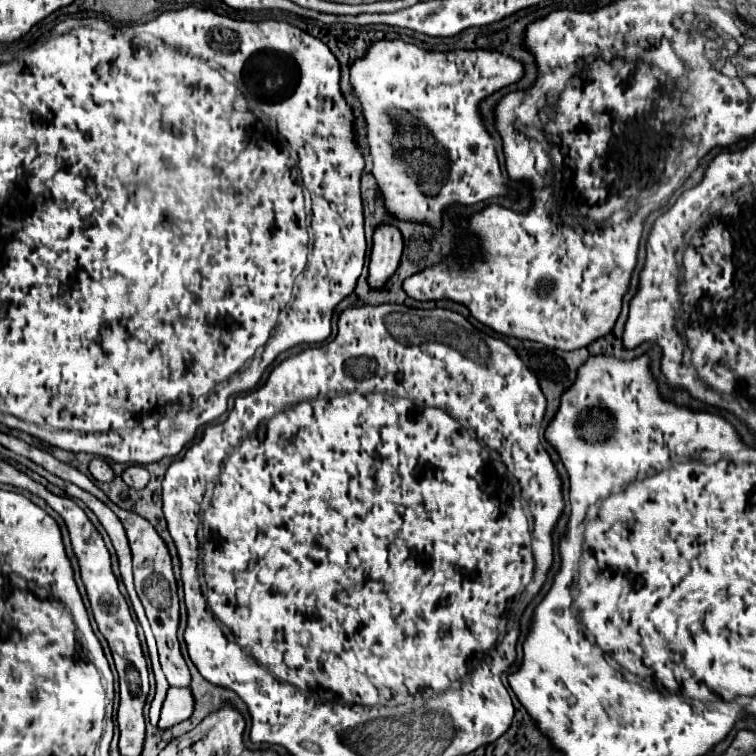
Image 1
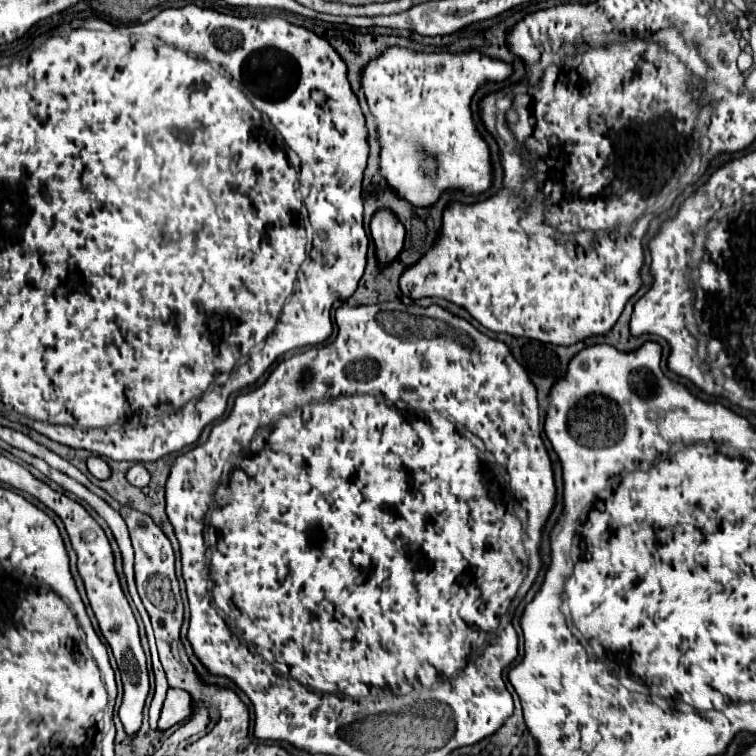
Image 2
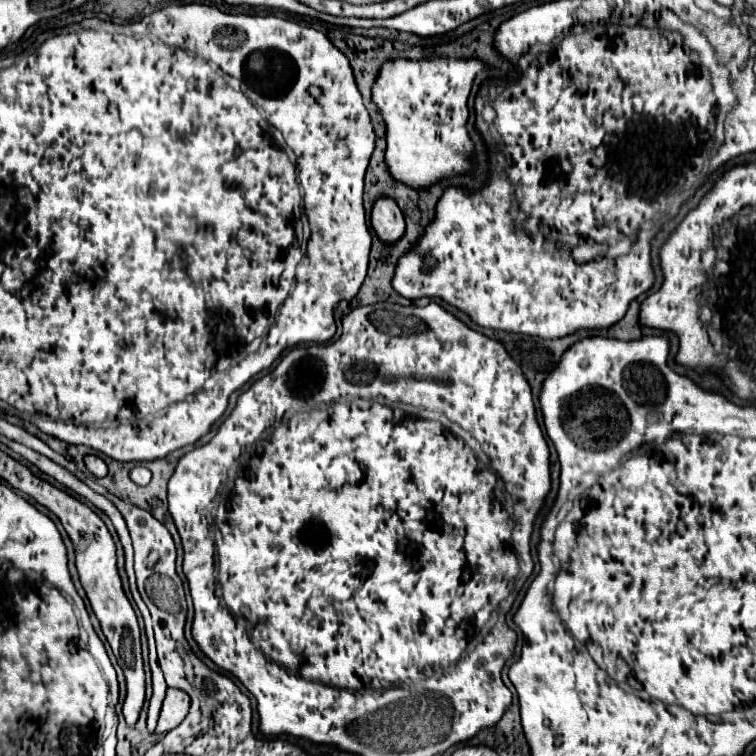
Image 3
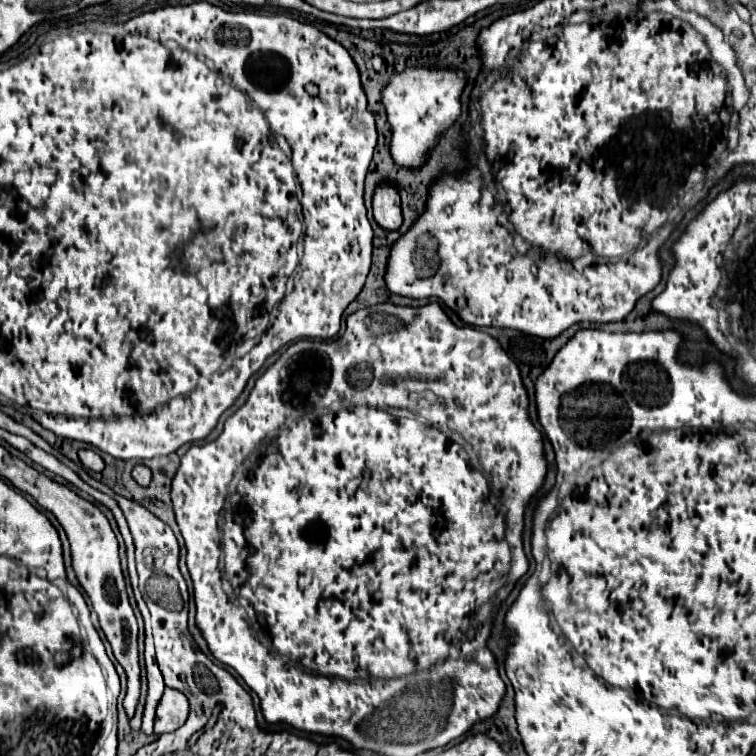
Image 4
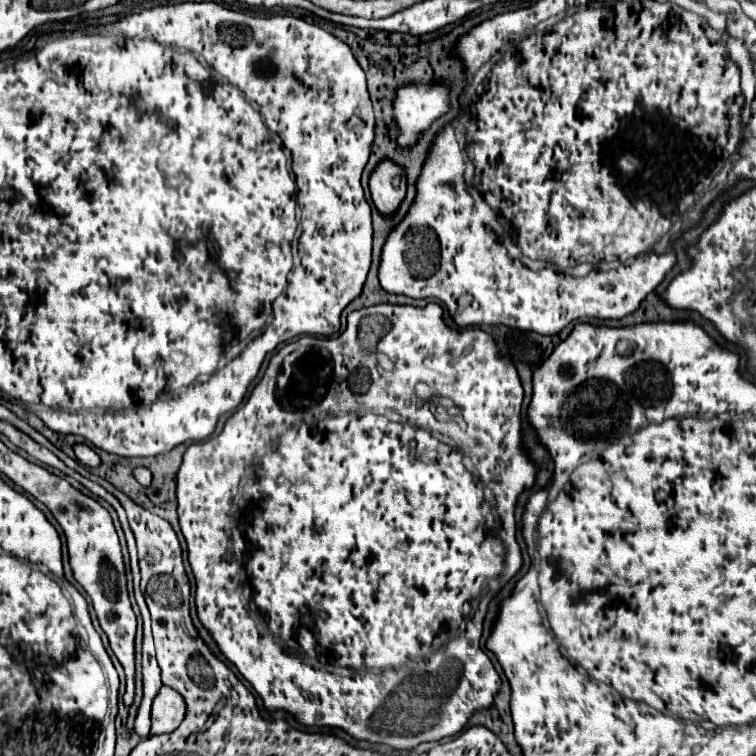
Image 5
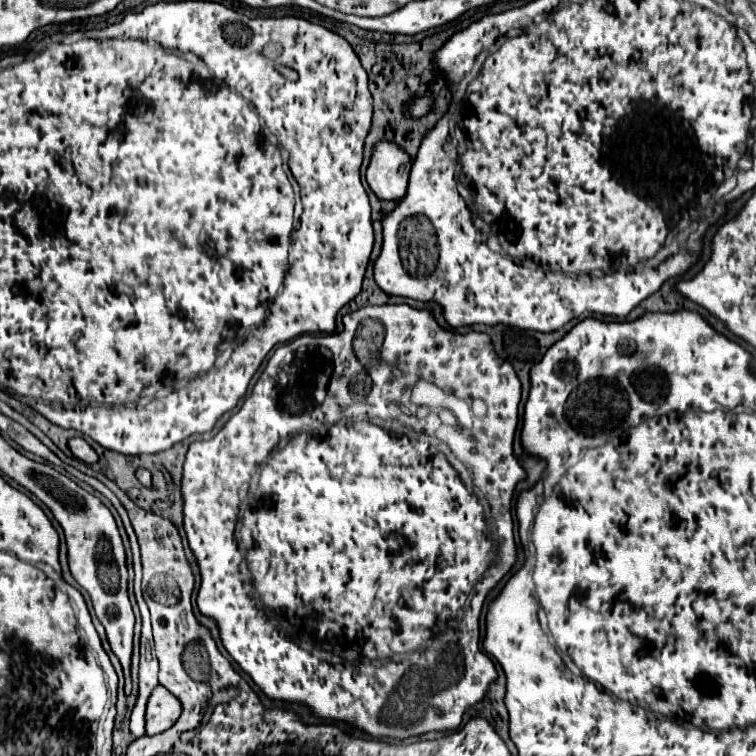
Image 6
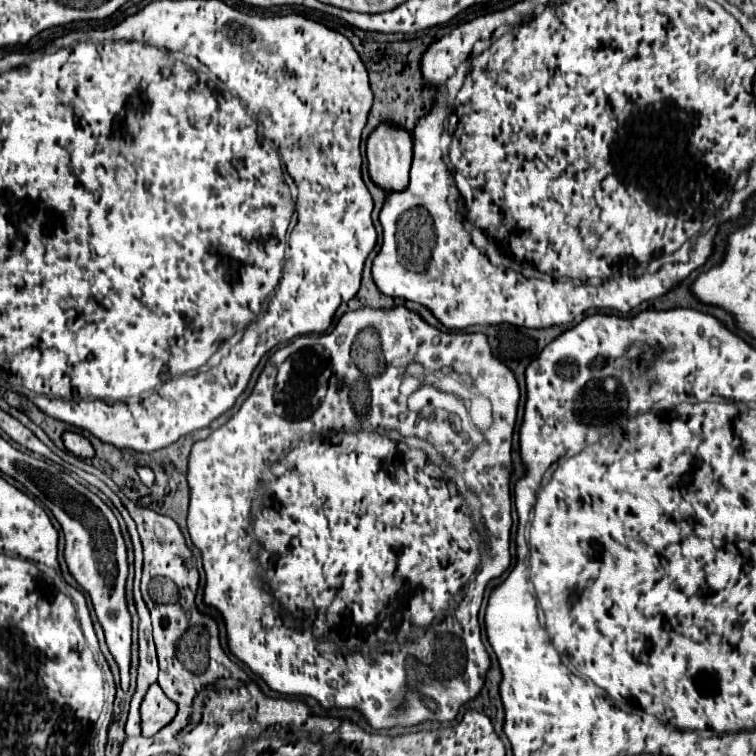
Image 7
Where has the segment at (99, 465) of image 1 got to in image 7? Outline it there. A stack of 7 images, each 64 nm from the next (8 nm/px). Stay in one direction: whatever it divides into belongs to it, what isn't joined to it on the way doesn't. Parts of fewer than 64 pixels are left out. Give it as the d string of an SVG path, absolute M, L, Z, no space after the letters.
M64 432L62 442L74 456L78 456L78 458L94 458L94 448L92 448L92 444L88 442L86 436L82 436L78 432Z

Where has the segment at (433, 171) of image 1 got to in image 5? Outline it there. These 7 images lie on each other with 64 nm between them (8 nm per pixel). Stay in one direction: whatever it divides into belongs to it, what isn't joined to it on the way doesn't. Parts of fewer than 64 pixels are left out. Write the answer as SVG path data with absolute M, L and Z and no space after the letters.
M406 84L398 88L398 98L394 100L394 120L400 126L400 146L410 146L418 140L420 132L426 130L434 118L440 118L448 110L448 88L442 84Z

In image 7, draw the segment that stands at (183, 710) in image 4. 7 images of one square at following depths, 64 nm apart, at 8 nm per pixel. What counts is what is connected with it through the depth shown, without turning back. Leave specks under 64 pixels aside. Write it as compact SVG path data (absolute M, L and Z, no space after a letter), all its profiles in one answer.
M152 684L140 704L142 736L154 736L176 716L176 710L176 704L168 696L164 696L162 688L158 684Z

